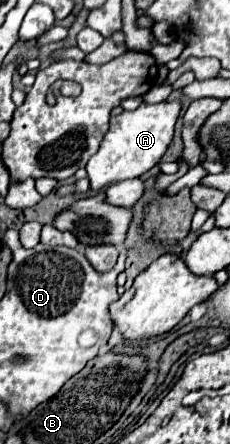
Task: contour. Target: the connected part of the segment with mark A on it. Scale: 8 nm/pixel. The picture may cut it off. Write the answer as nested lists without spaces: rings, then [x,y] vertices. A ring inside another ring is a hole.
[[[161,101],[155,105],[141,103],[135,111],[123,111],[121,115],[111,117],[111,127],[105,133],[99,151],[87,163],[87,179],[91,183],[91,191],[99,193],[113,183],[139,177],[157,165],[167,151],[167,145],[173,141],[173,127],[179,111],[179,101]]]

